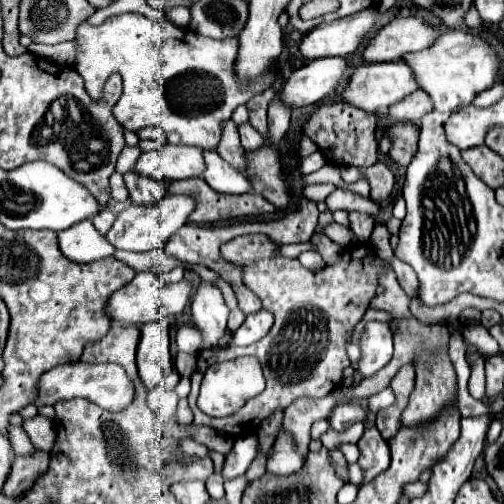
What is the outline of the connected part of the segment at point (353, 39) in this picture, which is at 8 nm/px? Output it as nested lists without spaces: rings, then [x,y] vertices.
[[[367,8],[365,12],[319,24],[301,38],[301,54],[309,60],[321,56],[347,56],[357,52],[363,40],[375,32],[379,20],[377,8]]]

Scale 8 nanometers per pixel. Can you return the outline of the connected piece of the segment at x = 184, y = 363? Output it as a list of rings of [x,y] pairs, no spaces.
[[[179,352],[175,358],[175,368],[183,378],[191,378],[191,374],[197,370],[197,358],[193,354]]]

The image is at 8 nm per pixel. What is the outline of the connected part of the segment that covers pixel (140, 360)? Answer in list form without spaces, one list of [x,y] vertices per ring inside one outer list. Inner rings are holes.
[[[169,318],[139,326],[141,338],[137,346],[137,366],[139,366],[139,376],[147,390],[161,384],[163,378],[173,370],[171,350],[169,350],[171,344],[169,326],[171,326]]]

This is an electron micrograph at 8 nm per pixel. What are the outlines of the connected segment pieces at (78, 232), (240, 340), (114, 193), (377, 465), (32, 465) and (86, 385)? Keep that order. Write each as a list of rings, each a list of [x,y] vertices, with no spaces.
[[[89,218],[59,232],[57,238],[61,252],[73,262],[87,264],[109,258],[115,252],[113,244],[109,244],[109,240],[93,226]]]
[[[259,310],[257,314],[251,314],[245,318],[241,328],[233,334],[233,344],[237,346],[249,346],[261,340],[273,326],[273,316],[265,310]]]
[[[115,172],[111,176],[111,198],[115,202],[129,202],[129,194],[127,194],[125,182],[123,182],[123,176],[119,172]]]
[[[365,422],[365,432],[363,432],[361,440],[359,440],[359,450],[361,450],[359,464],[365,470],[365,480],[367,482],[389,468],[389,462],[391,462],[389,446],[381,438],[377,428],[373,424],[369,424],[369,422]]]
[[[35,450],[27,456],[15,456],[13,468],[9,472],[9,480],[5,482],[3,494],[15,496],[27,492],[45,472],[49,470],[49,454]]]
[[[73,362],[73,364],[63,364],[63,366],[55,366],[53,370],[45,372],[39,380],[39,400],[35,402],[35,406],[43,406],[43,404],[55,404],[59,400],[67,400],[67,398],[89,398],[95,404],[99,404],[101,408],[109,410],[109,412],[121,412],[125,410],[133,398],[135,398],[135,386],[125,372],[125,368],[121,364],[113,364],[113,362],[99,362],[99,364],[89,364],[89,362]]]

